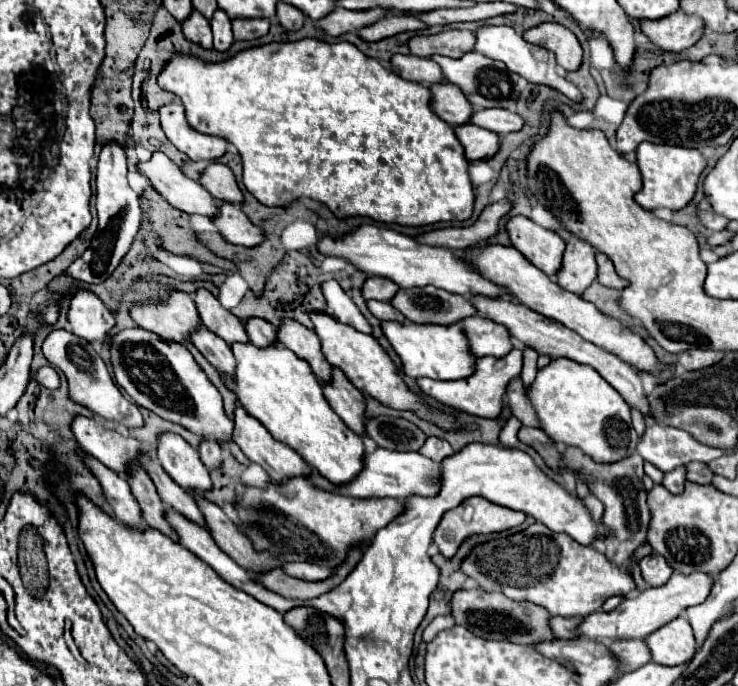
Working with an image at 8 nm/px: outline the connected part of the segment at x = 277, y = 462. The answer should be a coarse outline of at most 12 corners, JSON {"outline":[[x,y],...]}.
{"outline":[[242,406],[232,440],[272,482],[312,468]]}

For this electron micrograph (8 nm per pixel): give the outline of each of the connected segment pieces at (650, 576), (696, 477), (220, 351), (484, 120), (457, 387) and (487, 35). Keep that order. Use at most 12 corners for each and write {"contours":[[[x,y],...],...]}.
{"contours":[[[662,556],[642,558],[640,572],[648,586],[662,586],[672,570]],[[702,462],[686,466],[688,480],[708,484],[714,478],[710,466]],[[204,324],[190,336],[192,344],[220,372],[234,370],[230,346]],[[504,108],[476,110],[470,122],[506,134],[524,120]],[[522,352],[476,358],[460,380],[418,378],[420,390],[460,412],[498,418]],[[484,24],[474,50],[502,60],[532,84],[572,102],[580,90],[564,80],[554,54],[534,48],[510,26]]]}

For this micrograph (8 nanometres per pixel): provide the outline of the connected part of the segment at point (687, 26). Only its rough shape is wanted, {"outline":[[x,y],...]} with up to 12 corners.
{"outline":[[678,10],[640,20],[652,44],[682,52],[700,40],[702,18]]}

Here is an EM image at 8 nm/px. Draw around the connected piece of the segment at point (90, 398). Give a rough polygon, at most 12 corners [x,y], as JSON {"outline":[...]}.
{"outline":[[50,330],[42,352],[70,398],[126,428],[144,424],[84,338]]}

